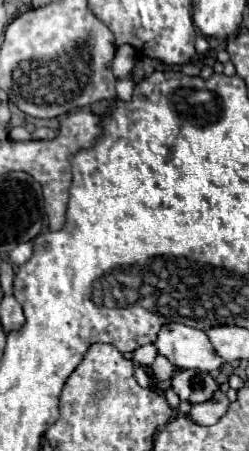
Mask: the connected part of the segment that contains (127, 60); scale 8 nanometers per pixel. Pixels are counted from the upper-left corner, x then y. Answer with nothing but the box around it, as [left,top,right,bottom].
[113,46,135,80]

